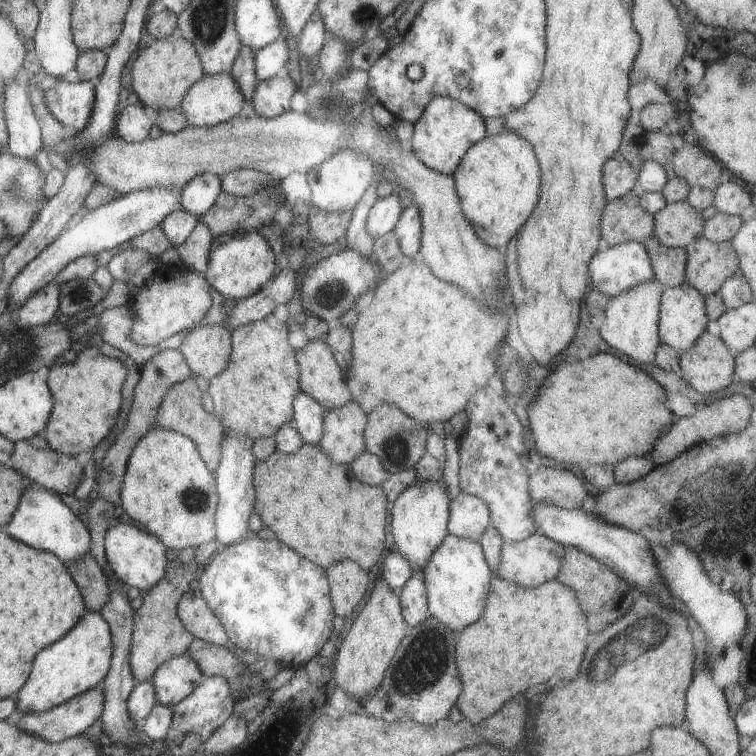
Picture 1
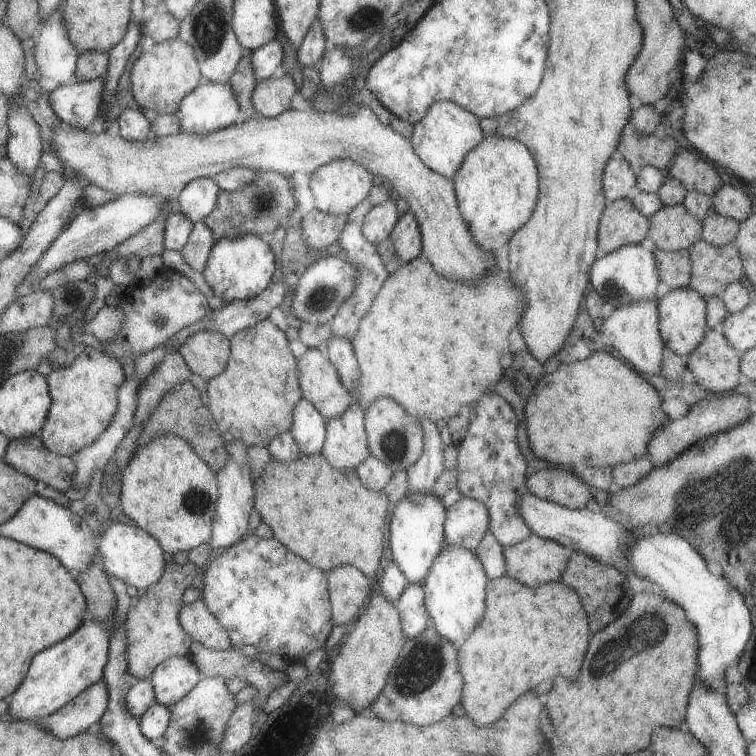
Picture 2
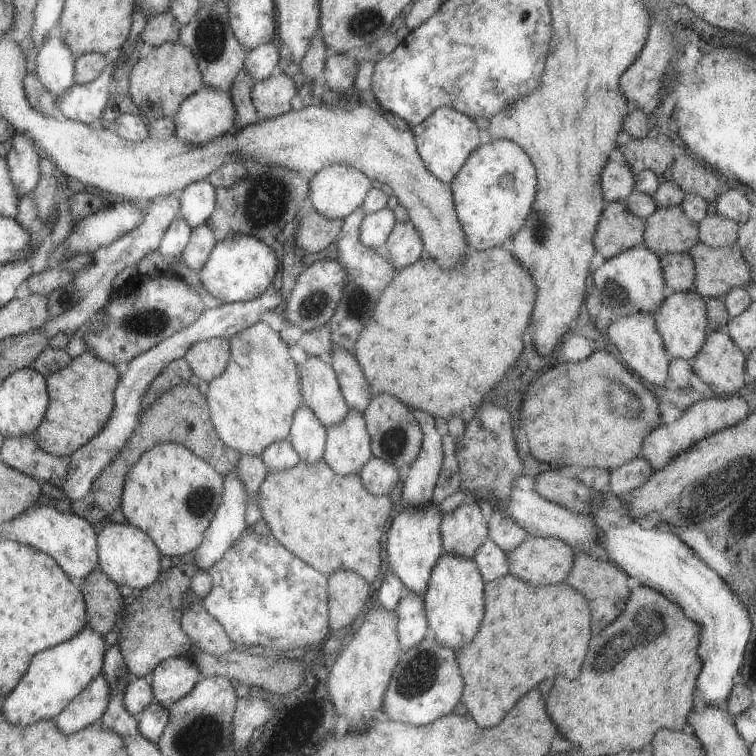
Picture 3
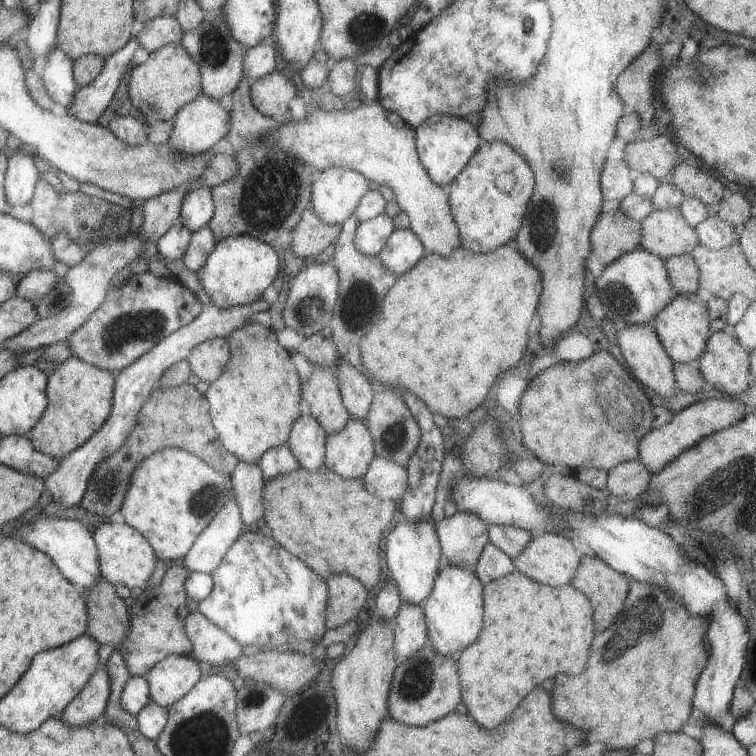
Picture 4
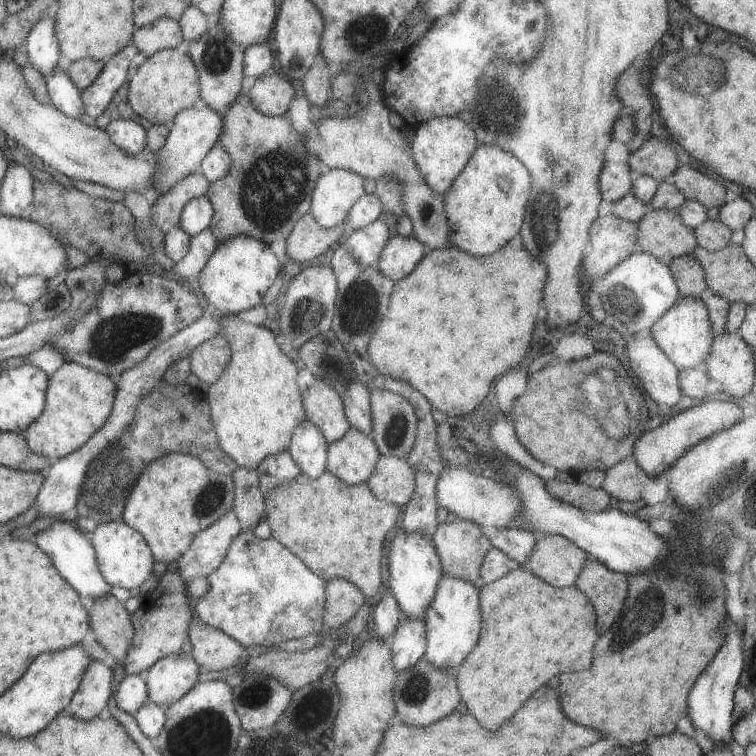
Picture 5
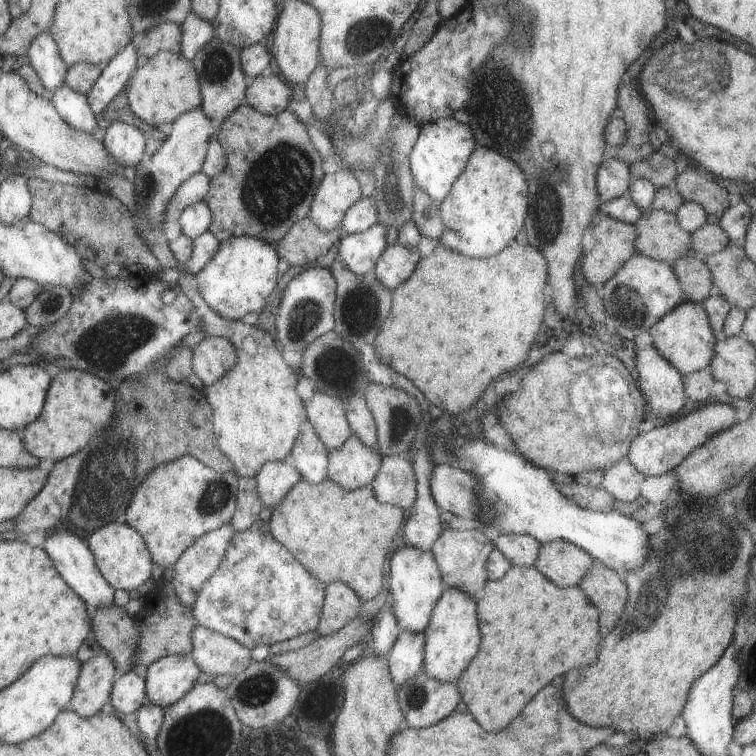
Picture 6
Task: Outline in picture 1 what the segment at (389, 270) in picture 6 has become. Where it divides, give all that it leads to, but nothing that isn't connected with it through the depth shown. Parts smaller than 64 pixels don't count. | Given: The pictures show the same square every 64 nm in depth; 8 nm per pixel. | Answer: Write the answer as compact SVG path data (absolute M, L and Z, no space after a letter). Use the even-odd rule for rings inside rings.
M411 204L409 208L403 210L403 214L399 216L399 220L393 228L397 246L405 258L413 258L419 252L421 232L423 232L423 228L421 228L421 218L419 218L419 208L415 204Z

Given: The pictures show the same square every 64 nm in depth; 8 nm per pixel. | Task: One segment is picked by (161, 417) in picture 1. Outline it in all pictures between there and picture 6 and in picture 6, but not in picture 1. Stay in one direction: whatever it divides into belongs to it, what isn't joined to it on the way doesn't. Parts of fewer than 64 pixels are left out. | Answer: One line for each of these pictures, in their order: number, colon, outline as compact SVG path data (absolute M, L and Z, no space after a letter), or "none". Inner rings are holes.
2: M191 382L177 384L157 402L157 406L147 416L147 420L143 420L143 424L139 426L139 434L133 444L133 452L129 454L127 460L131 460L137 454L137 450L143 448L147 442L151 442L159 436L173 436L173 438L187 442L187 446L191 446L191 450L197 454L197 458L201 458L215 474L219 470L223 470L223 466L227 466L227 458L229 458L227 444L221 442L221 438L215 430L215 424L209 416L209 408L205 402L201 402L201 392L197 392L191 386Z
3: M183 382L183 384L177 384L173 388L163 390L153 400L155 402L151 402L149 406L145 406L141 410L139 422L137 422L135 430L131 432L131 436L127 438L127 442L123 444L123 448L107 462L107 466L103 466L103 470L99 470L99 474L95 476L95 480L91 484L89 504L95 506L95 510L101 510L101 514L105 518L111 516L111 512L119 510L121 492L123 492L123 484L125 484L127 472L131 470L131 466L135 466L135 462L139 462L141 454L145 454L153 446L163 446L163 444L183 446L193 456L197 456L203 462L207 462L223 478L235 470L235 466L237 466L237 462L241 458L233 450L227 450L219 442L219 438L217 438L217 434L213 430L213 424L209 420L209 408L205 404L205 396L201 396L197 392L197 386L193 386L189 382Z
4: M189 382L169 388L169 386L157 386L151 390L149 398L143 402L137 414L137 424L123 442L121 448L117 448L113 454L109 454L101 464L95 466L89 482L85 496L77 504L81 510L87 514L99 516L99 522L103 518L111 518L111 514L121 510L123 498L127 494L127 488L131 484L131 474L135 468L145 460L151 458L153 454L161 450L185 450L197 458L201 458L205 464L209 464L215 472L229 476L235 466L239 464L237 456L227 454L219 442L219 436L213 428L213 422L209 418L209 404L207 398L201 396L195 386Z
5: M161 378L153 390L137 402L133 422L129 428L125 428L123 436L91 460L75 504L77 520L91 518L97 526L107 522L121 522L125 500L131 496L131 490L143 468L167 454L191 454L199 458L209 470L223 476L231 476L237 470L237 464L225 456L217 444L211 406L205 392L191 388L187 382L175 386Z
6: M165 368L147 370L145 374L121 380L119 384L121 386L111 388L111 396L115 398L115 408L113 408L113 416L107 420L103 438L87 446L89 450L85 452L85 462L79 474L79 482L75 482L73 488L69 518L65 520L67 524L83 530L85 534L91 534L107 524L123 524L125 510L135 490L139 488L143 478L147 478L147 474L151 474L151 470L155 470L157 466L169 464L183 456L193 456L219 474L233 472L231 462L217 448L217 440L213 436L213 412L203 390L191 386L187 380L173 382L167 376Z

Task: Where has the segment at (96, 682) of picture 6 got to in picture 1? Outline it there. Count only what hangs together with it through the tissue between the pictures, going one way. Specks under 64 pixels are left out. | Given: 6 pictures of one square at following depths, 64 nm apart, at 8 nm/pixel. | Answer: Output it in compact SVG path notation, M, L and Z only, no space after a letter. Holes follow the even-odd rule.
M97 682L91 690L85 690L83 694L71 698L69 702L65 704L59 704L55 706L53 710L47 710L43 714L29 714L29 716L17 716L13 718L15 724L19 724L21 730L29 732L29 734L37 734L39 738L43 740L49 740L49 742L57 742L57 740L67 740L67 738L75 738L75 736L83 736L85 730L95 722L99 720L101 712L103 712L103 700L105 700L105 694L103 694L103 684Z

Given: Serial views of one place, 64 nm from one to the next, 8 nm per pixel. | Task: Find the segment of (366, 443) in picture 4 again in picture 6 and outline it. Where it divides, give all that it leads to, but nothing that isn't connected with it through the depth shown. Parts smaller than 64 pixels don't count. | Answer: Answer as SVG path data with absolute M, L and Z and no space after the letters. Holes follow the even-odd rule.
M351 436L341 450L329 452L327 478L343 490L351 492L363 486L371 486L371 482L377 478L379 466L381 456Z

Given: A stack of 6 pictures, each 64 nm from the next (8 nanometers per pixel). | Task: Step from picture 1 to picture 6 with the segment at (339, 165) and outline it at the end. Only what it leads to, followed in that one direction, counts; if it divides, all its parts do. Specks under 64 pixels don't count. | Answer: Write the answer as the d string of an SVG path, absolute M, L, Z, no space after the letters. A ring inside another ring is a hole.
M351 170L323 176L313 196L313 204L307 218L321 232L331 232L341 224L347 210L361 198L363 196L359 184L353 178Z

